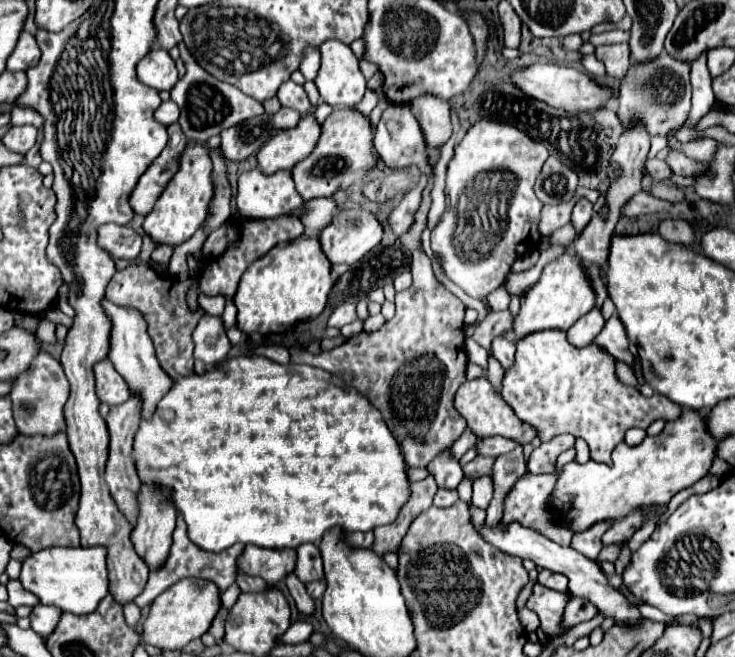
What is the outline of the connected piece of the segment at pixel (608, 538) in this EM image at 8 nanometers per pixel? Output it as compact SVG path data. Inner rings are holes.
M630 513L630 517L624 517L624 519L618 519L612 523L612 527L604 533L602 537L602 543L604 545L612 545L612 543L622 543L622 541L628 541L636 529L640 529L642 525L642 513Z

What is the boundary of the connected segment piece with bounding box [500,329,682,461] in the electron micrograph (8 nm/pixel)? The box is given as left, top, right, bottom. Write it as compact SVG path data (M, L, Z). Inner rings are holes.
M558 329L532 333L516 343L516 363L506 371L500 393L518 419L536 429L542 443L570 433L588 443L594 461L610 461L612 449L624 441L628 429L648 429L656 419L674 421L682 411L660 393L644 397L634 387L626 387L618 381L614 361L604 349L594 343L578 349Z

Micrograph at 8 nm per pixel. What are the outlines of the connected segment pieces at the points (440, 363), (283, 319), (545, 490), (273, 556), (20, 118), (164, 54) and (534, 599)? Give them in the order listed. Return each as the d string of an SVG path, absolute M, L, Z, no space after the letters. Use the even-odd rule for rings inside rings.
M432 181L424 189L416 221L400 239L412 251L412 285L396 293L396 315L372 333L358 333L342 345L312 355L300 345L290 347L290 361L320 367L336 373L346 385L362 393L374 409L378 409L398 439L402 457L408 467L424 469L430 461L452 447L452 443L466 429L466 421L454 409L454 393L466 381L466 349L464 349L464 307L462 301L446 291L434 277L430 257L418 249L426 215L430 209Z
M298 237L294 241L274 245L264 257L254 261L242 275L234 305L238 309L238 321L242 333L280 333L290 325L306 319L314 319L326 307L328 293L332 289L330 277L332 263L322 253L318 237Z
M524 473L514 487L508 491L506 499L504 499L504 515L500 519L502 529L506 529L506 525L510 525L512 521L526 525L530 529L538 529L538 533L550 538L552 541L562 545L570 546L573 533L569 530L570 515L556 515L552 511L552 491L556 485L556 475L534 475L534 473Z
M246 545L238 559L238 571L258 575L272 585L294 571L294 553L294 549L258 549L256 545Z
M12 107L12 125L34 125L38 129L42 129L42 117L38 113L34 113L32 109L26 107Z
M152 49L142 61L138 61L136 71L138 71L138 79L144 85L154 87L158 91L162 91L162 89L170 91L174 87L174 83L178 81L174 61L168 55L168 51L164 51L164 49Z
M536 583L530 599L526 601L526 607L540 617L540 627L544 629L544 633L556 637L562 633L560 619L562 619L566 603L568 603L566 593L552 591L552 589L546 589Z

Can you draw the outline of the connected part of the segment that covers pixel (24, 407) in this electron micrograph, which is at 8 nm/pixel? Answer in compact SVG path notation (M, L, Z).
M38 351L34 361L30 363L30 369L26 373L18 375L16 381L12 381L10 389L10 399L12 399L12 411L14 411L14 421L20 433L24 435L54 435L60 429L66 427L64 423L64 403L68 399L70 385L68 379L62 371L62 365L52 359L48 353Z

